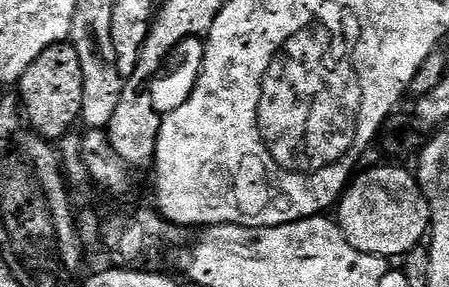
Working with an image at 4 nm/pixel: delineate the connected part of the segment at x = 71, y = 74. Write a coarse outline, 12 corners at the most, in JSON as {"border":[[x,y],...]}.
{"border":[[49,46],[17,96],[31,131],[59,142],[80,123],[81,58]]}

